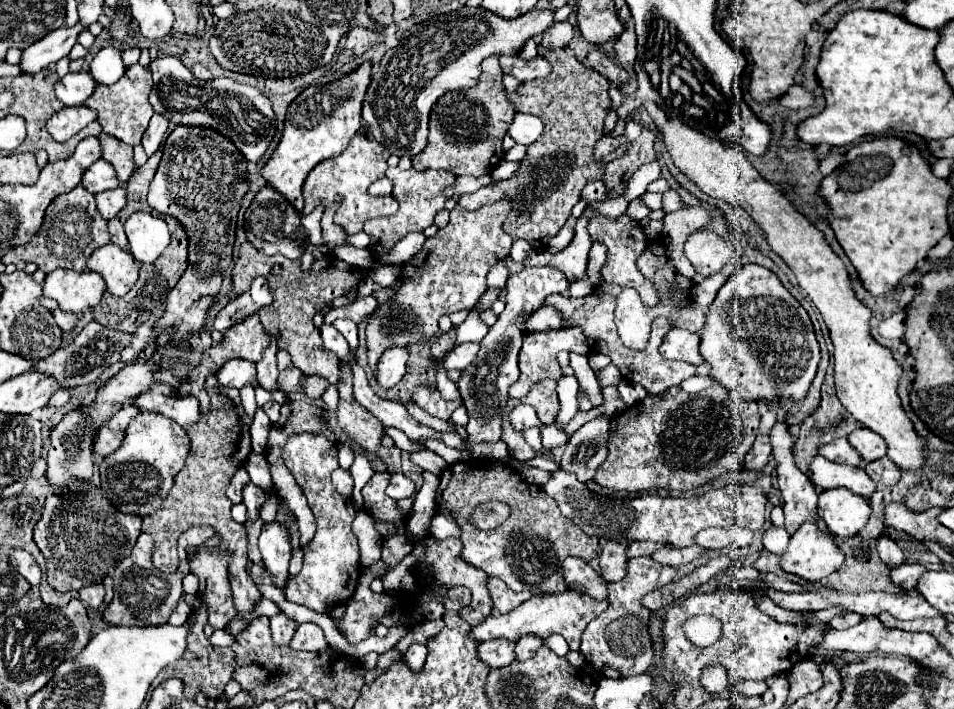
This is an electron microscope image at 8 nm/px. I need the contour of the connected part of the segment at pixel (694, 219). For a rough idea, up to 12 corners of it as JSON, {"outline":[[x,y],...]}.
{"outline":[[703,206],[667,214],[663,246],[675,270],[689,280],[695,268],[683,244],[693,230],[711,222]]}

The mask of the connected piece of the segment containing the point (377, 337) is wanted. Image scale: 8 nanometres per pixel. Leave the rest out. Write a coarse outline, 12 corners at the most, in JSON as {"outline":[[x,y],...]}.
{"outline":[[497,200],[451,220],[403,264],[367,326],[369,366],[387,346],[471,310],[511,250]]}

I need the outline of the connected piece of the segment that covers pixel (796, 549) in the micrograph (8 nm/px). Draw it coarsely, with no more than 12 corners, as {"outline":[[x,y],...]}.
{"outline":[[805,522],[781,568],[809,582],[839,570],[845,552],[827,528]]}

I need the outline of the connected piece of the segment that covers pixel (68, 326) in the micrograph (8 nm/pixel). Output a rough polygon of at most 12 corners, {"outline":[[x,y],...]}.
{"outline":[[55,310],[57,326],[63,332],[73,332],[79,316],[73,312]]}

